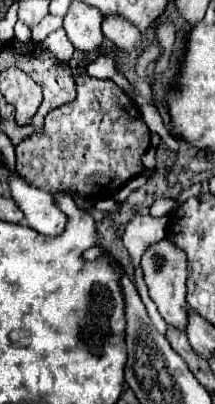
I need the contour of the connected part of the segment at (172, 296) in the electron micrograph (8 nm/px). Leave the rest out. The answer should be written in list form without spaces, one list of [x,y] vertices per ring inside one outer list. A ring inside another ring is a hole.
[[[164,238],[146,250],[146,254],[142,256],[142,270],[144,270],[144,280],[148,286],[150,298],[154,300],[160,316],[166,320],[168,326],[172,326],[176,330],[184,330],[186,322],[188,322],[186,256],[184,256],[184,252]]]

